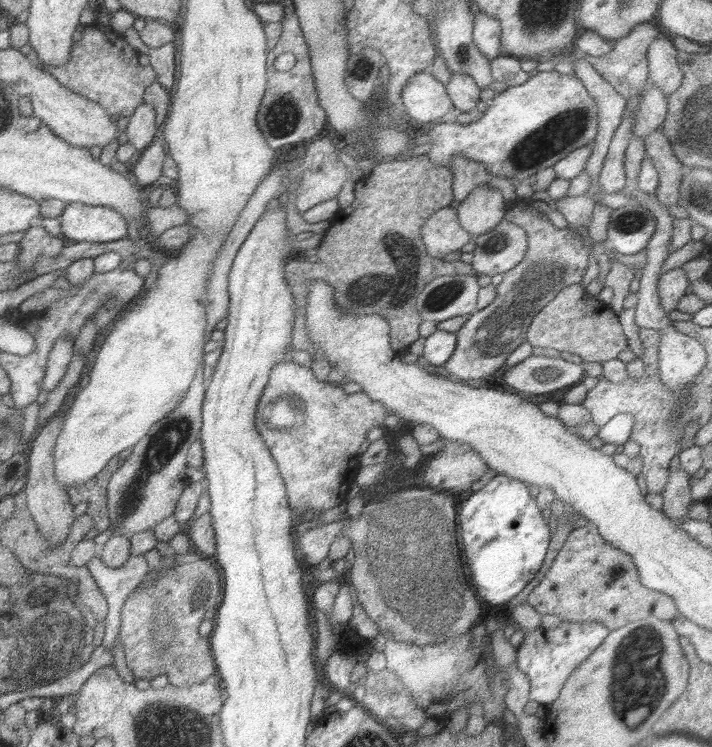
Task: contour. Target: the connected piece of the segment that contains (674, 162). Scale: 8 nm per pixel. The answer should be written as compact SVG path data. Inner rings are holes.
M655 128L645 142L647 158L651 158L657 174L659 174L659 186L657 186L657 200L665 208L679 204L679 184L681 184L681 168L683 164L677 160L675 152L671 150L671 144L667 142L667 136L661 132L661 128Z

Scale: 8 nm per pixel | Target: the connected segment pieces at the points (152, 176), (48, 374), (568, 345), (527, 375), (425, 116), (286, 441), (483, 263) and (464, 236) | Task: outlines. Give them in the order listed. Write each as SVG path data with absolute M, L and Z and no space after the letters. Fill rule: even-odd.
M159 132L157 138L141 152L139 162L135 164L135 178L137 184L143 188L149 188L157 178L163 174L163 160L167 158L167 142L163 134Z
M59 338L53 344L51 352L47 354L47 370L45 370L43 384L41 384L41 390L47 392L47 396L61 382L61 378L65 376L71 360L73 360L73 344L71 344L71 340L61 340Z
M579 284L563 288L547 306L543 306L533 318L525 340L537 348L553 348L557 352L571 352L591 362L607 362L619 356L621 350L629 348L623 328L611 308L599 300L589 298Z
M531 354L503 374L503 382L521 396L553 394L581 382L583 378L583 364L571 364L561 356L545 354Z
M429 72L413 76L401 92L403 106L413 120L421 122L439 122L443 116L449 116L455 108L447 88Z
M277 362L257 400L255 428L277 462L277 470L287 488L289 506L295 512L313 510L325 514L329 508L345 502L345 494L359 468L357 448L371 426L385 428L383 418L387 414L385 408L369 400L363 392L345 394L339 384L315 380L311 370L297 362ZM281 402L287 404L287 416L293 418L291 426L283 424L283 408L277 410Z
M501 220L493 230L475 238L477 248L473 250L471 268L479 276L505 274L523 260L527 250L527 236L517 224Z
M441 208L433 212L419 230L427 254L439 260L449 252L459 252L471 240L471 234L461 228L457 210L453 208Z

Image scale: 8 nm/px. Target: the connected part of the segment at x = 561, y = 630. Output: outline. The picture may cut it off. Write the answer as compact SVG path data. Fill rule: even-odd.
M503 612L503 616L485 616L483 626L487 630L487 634L493 634L495 630L503 630L507 626L515 626L515 630L521 630L523 642L517 648L517 666L521 672L527 674L531 690L529 690L529 702L537 702L539 706L549 706L551 702L557 700L563 684L567 682L567 678L571 676L571 672L575 672L575 668L587 658L591 656L591 652L595 652L595 648L599 648L599 644L603 642L603 638L611 632L609 628L605 628L601 622L589 620L589 622L561 622L557 628L521 628L519 624L515 624L507 612Z

